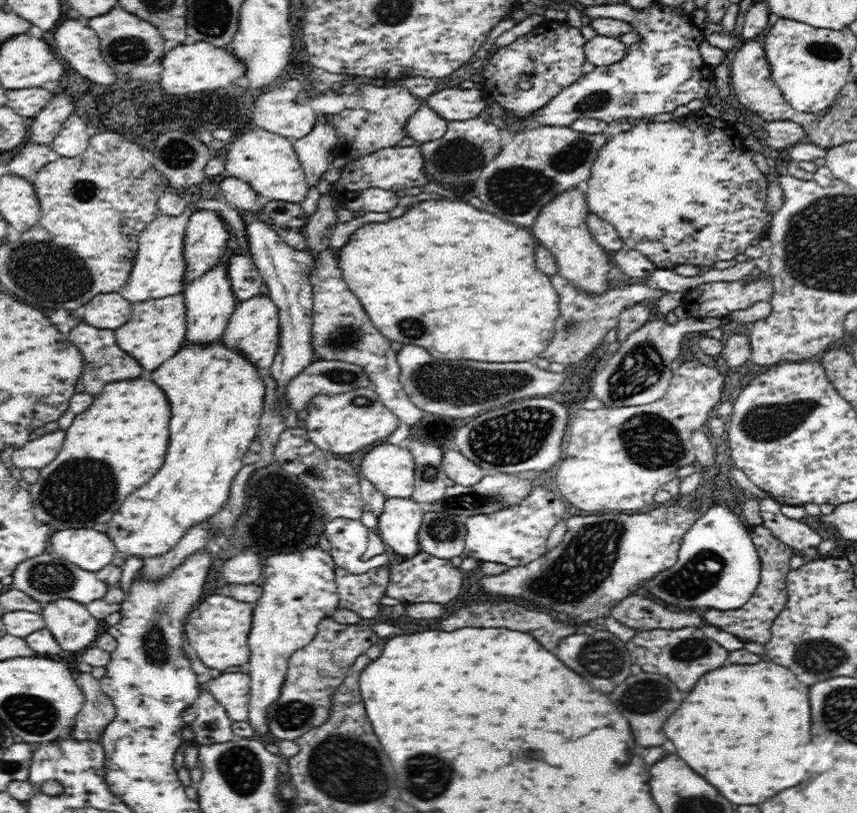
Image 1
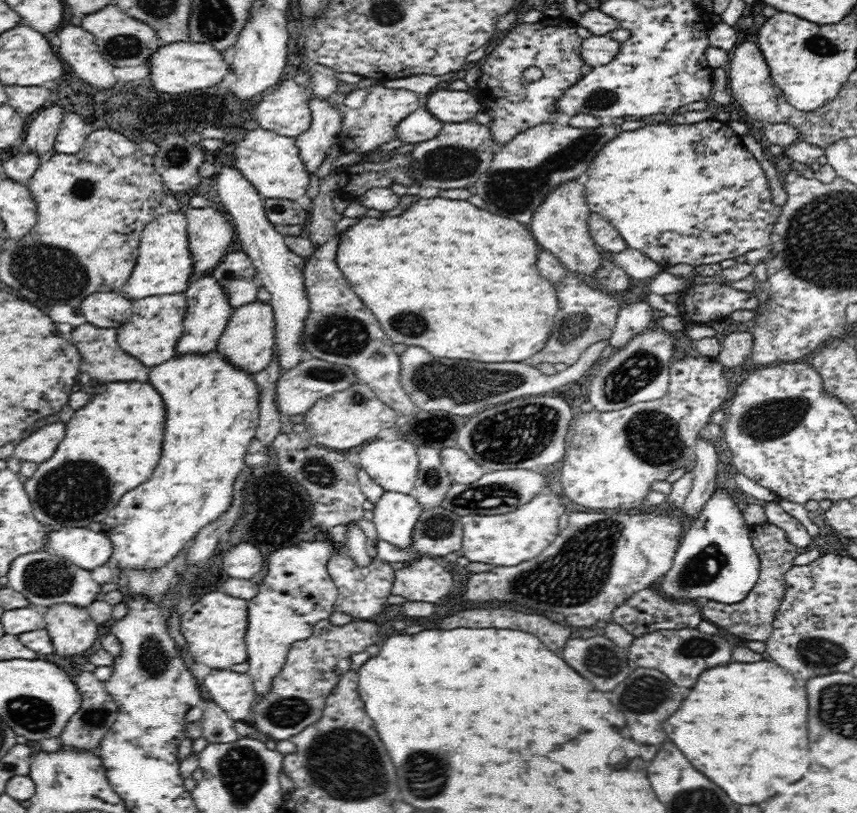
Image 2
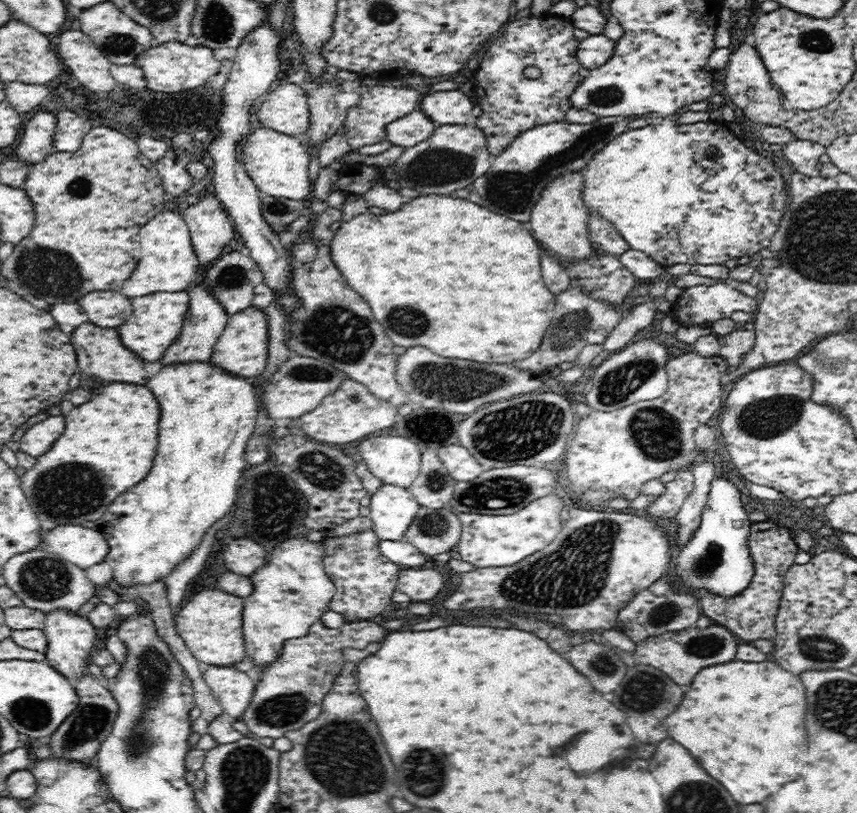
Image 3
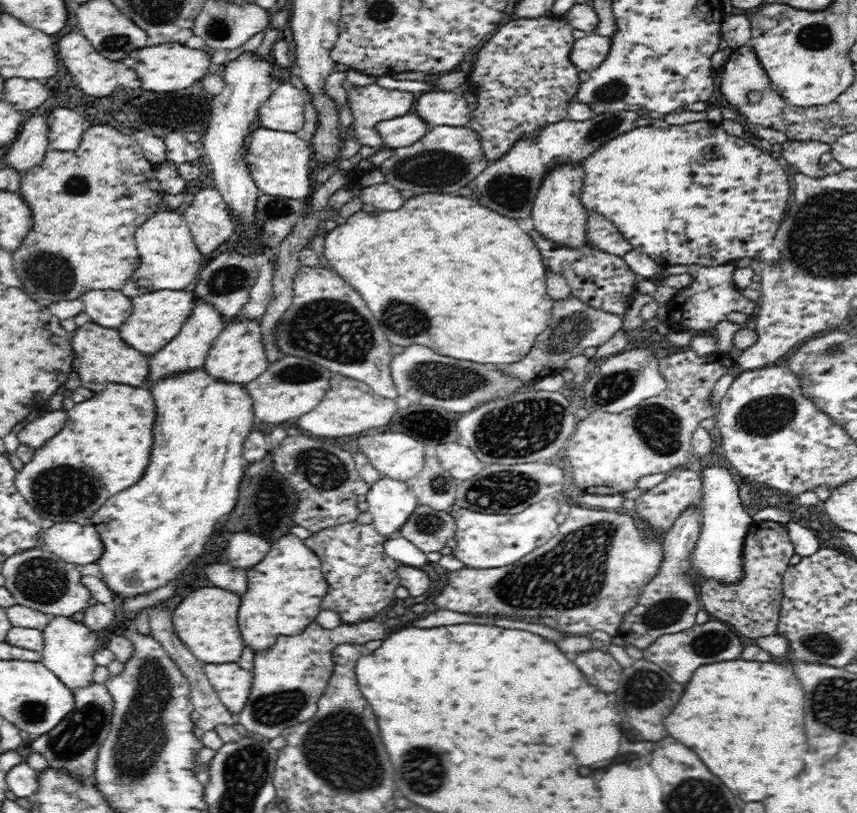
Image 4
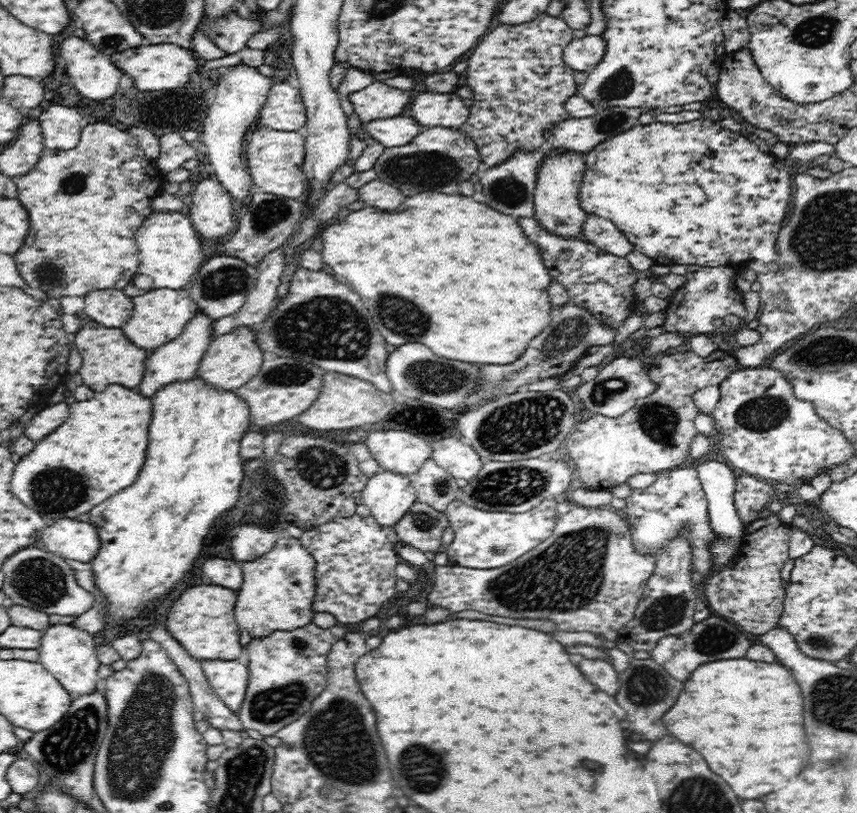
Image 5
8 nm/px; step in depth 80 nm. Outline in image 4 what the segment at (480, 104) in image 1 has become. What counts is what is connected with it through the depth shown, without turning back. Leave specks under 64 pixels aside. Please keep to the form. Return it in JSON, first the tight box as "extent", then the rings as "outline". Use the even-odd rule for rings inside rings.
{"extent":[415,90,473,127],"outline":[[[436,90],[423,93],[418,98],[415,109],[430,127],[468,126],[473,114],[462,90]]]}

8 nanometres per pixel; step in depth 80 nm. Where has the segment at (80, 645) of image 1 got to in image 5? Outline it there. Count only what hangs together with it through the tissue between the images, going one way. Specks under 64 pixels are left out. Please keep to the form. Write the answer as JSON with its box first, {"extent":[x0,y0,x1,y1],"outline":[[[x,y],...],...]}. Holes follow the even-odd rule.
{"extent":[39,624,101,696],"outline":[[[50,624],[44,631],[39,646],[40,664],[53,674],[73,696],[90,694],[101,686],[94,636],[73,624]]]}

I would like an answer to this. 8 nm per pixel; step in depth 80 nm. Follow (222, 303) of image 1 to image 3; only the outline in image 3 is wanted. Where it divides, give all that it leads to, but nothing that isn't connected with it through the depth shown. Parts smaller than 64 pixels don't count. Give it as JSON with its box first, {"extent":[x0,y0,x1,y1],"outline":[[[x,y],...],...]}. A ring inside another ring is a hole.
{"extent":[162,281,229,364],"outline":[[[197,281],[188,289],[189,309],[180,336],[168,347],[162,364],[180,362],[202,362],[210,360],[214,345],[228,324],[229,314],[218,302],[215,294],[205,286],[205,281]]]}

